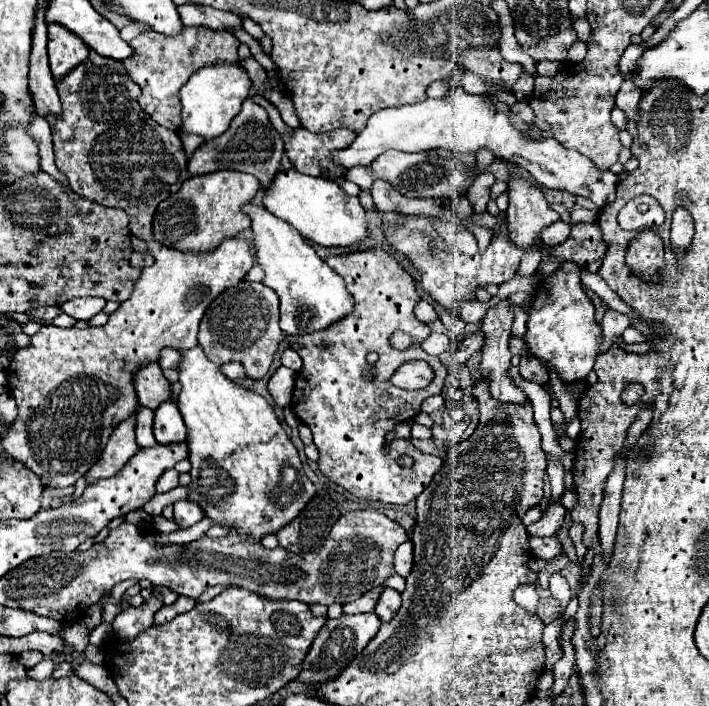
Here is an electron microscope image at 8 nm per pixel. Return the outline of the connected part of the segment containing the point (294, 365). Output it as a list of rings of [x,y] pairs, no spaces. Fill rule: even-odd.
[[[285,349],[283,355],[281,355],[281,365],[289,367],[289,369],[293,369],[293,371],[299,371],[299,367],[301,367],[301,357],[297,355],[297,351]]]

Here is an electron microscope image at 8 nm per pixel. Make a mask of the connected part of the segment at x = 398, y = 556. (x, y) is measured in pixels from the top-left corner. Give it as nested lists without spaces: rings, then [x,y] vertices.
[[[407,541],[395,551],[395,571],[401,577],[407,577],[413,567],[413,543]]]

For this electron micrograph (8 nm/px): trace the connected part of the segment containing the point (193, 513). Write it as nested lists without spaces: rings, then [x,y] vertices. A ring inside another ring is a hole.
[[[177,501],[175,503],[175,513],[173,513],[173,521],[179,525],[179,529],[187,529],[195,523],[199,523],[203,519],[203,511],[199,511],[199,507],[195,507],[193,503]]]

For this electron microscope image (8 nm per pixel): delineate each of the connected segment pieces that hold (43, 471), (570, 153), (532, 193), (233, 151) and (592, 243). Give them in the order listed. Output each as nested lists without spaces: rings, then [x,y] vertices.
[[[241,237],[225,239],[209,253],[171,251],[155,241],[149,241],[147,245],[155,263],[149,269],[141,269],[141,277],[137,279],[131,297],[109,315],[103,327],[59,329],[55,325],[43,325],[31,337],[29,345],[15,353],[7,369],[9,391],[17,401],[19,415],[3,439],[3,447],[13,459],[39,475],[47,487],[71,487],[89,471],[91,465],[95,465],[109,435],[119,423],[131,417],[139,405],[133,385],[135,373],[149,363],[157,363],[161,349],[165,347],[177,351],[195,347],[197,327],[209,303],[227,287],[237,285],[255,263],[253,247]]]
[[[453,87],[449,95],[441,99],[425,99],[415,105],[389,107],[373,113],[367,121],[367,127],[357,135],[357,139],[343,151],[333,155],[335,163],[351,169],[355,165],[371,165],[381,153],[387,149],[421,153],[431,149],[449,149],[453,153],[477,153],[481,147],[489,149],[495,159],[503,159],[509,163],[517,163],[525,167],[533,179],[551,189],[565,189],[573,195],[581,195],[591,199],[597,207],[605,207],[615,199],[617,175],[611,171],[595,171],[595,165],[579,155],[575,149],[561,147],[553,137],[531,139],[513,127],[505,113],[499,113],[495,105],[481,97],[471,95],[463,87]]]
[[[511,175],[511,181],[509,181],[509,209],[507,209],[507,233],[509,233],[511,243],[515,243],[517,247],[521,247],[529,253],[539,253],[537,245],[541,241],[541,229],[549,227],[555,221],[559,221],[559,213],[555,213],[549,207],[543,193],[537,187],[533,187],[531,183],[527,183],[525,179],[519,179],[517,175]]]
[[[247,99],[243,103],[241,113],[231,121],[229,129],[223,135],[203,143],[191,155],[189,173],[191,175],[205,175],[205,173],[221,171],[221,169],[253,173],[259,179],[261,187],[265,189],[279,171],[281,155],[283,155],[283,141],[281,141],[281,135],[271,127],[271,123],[267,119],[267,111],[263,111],[263,107],[259,107],[259,105],[251,103],[251,99]]]
[[[597,223],[591,225],[573,225],[571,235],[565,243],[555,247],[555,255],[563,255],[565,261],[573,261],[579,267],[589,265],[595,259],[601,259],[607,251],[607,245],[601,239]]]

